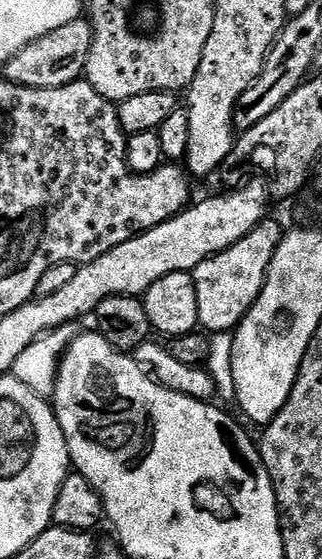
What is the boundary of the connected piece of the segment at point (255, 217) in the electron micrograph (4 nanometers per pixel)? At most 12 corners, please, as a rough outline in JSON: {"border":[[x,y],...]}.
{"border":[[258,182],[197,202],[31,298],[33,333],[145,295],[244,240]]}

